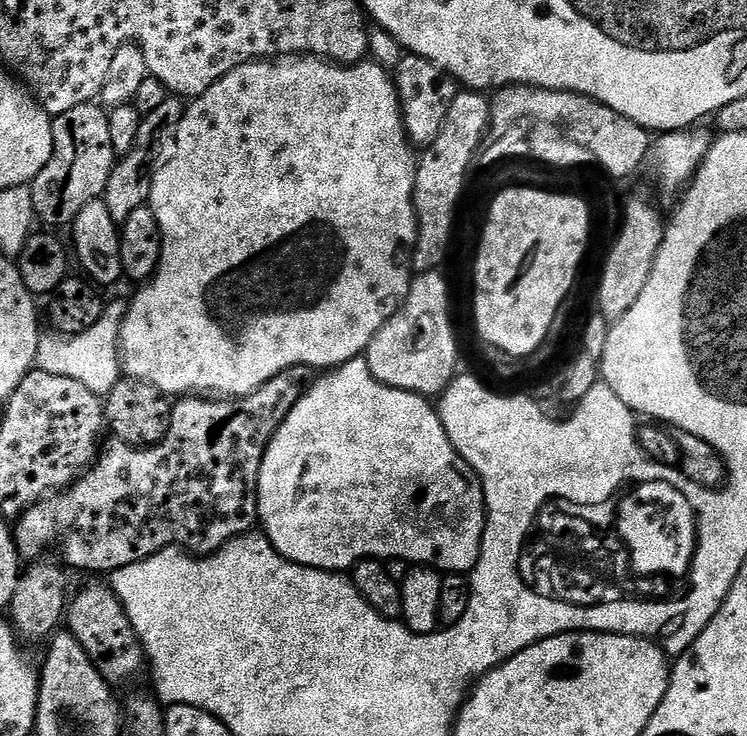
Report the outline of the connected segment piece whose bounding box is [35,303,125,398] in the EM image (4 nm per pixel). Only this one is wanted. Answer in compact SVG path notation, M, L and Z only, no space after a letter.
M109 303L104 315L90 330L77 336L63 337L59 334L41 335L35 367L46 374L58 374L62 378L74 378L74 382L82 382L86 390L90 390L101 398L122 378L120 367L120 324L124 320L125 305Z

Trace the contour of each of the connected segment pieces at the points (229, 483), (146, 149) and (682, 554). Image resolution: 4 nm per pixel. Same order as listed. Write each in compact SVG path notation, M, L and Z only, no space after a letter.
M287 368L285 372L278 374L274 378L270 378L270 382L266 382L261 388L250 393L249 396L201 398L199 395L193 394L177 399L172 405L172 421L168 427L168 432L162 438L162 442L153 444L151 448L134 448L132 445L115 438L105 439L96 457L95 464L87 469L72 487L65 488L64 491L49 496L47 500L39 500L37 504L26 509L20 515L19 520L15 521L14 535L16 538L16 549L21 561L39 561L43 557L40 555L52 543L56 543L60 547L61 558L59 557L59 559L69 569L72 567L77 568L80 572L105 572L105 574L111 574L117 572L119 568L130 566L134 562L142 562L146 558L158 554L164 548L177 547L200 558L210 556L222 546L226 546L234 538L244 536L247 532L253 531L257 527L260 515L256 491L258 490L258 474L262 466L264 451L272 440L272 435L278 430L278 426L282 426L286 414L290 414L290 410L294 410L296 403L304 397L306 391L304 379L307 376L310 376L309 369L307 368Z
M168 98L172 100L164 100L157 108L152 108L143 113L142 120L138 126L138 139L134 142L133 148L128 153L119 157L118 163L113 168L108 185L102 197L106 210L110 210L110 218L114 218L114 222L118 226L123 226L126 218L130 218L130 214L134 214L134 210L145 207L150 198L150 190L152 189L152 172L148 163L152 160L152 151L156 148L156 143L160 140L160 131L163 130L164 124L175 126L179 124L180 119L184 116L186 107L185 101L180 98Z
M662 482L658 487L634 491L612 514L612 524L640 570L676 572L682 580L692 581L696 538L702 533L698 532L696 508L683 488Z

